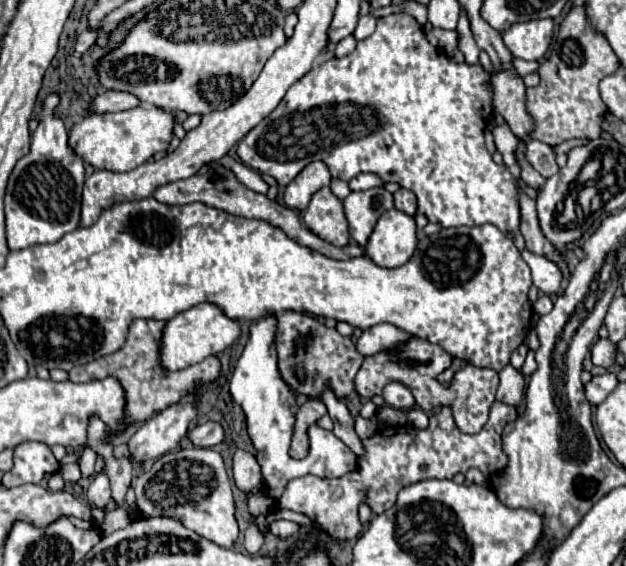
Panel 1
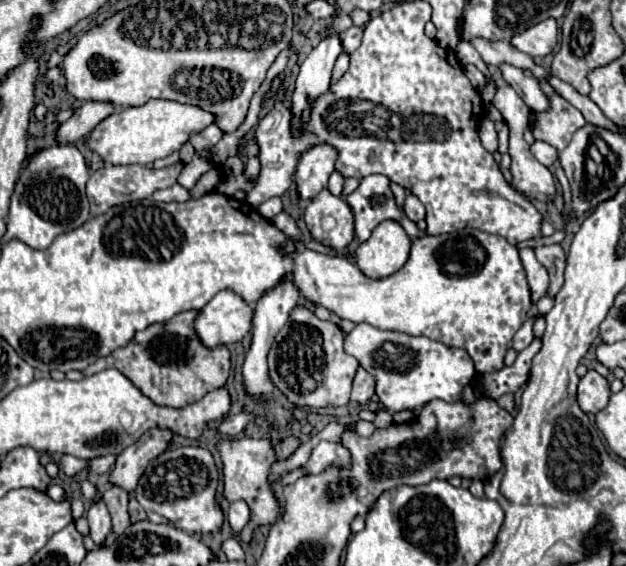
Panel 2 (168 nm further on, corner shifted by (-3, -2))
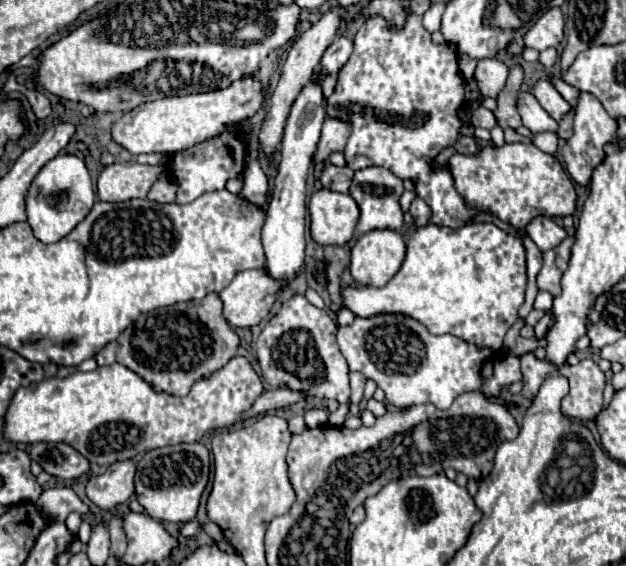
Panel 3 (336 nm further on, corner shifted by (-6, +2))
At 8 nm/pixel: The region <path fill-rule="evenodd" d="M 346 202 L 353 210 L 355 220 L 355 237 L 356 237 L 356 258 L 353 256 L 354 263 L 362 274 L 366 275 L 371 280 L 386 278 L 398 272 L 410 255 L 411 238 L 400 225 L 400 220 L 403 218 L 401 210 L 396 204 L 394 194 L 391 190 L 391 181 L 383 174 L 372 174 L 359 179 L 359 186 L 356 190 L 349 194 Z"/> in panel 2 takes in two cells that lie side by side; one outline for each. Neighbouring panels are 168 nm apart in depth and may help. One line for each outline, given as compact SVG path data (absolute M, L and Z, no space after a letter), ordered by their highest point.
M383 174L359 179L359 186L347 196L346 202L353 210L358 243L368 240L380 222L398 222L403 218L391 190L391 181Z
M386 220L372 230L368 240L356 246L354 263L367 278L378 280L395 274L406 264L411 238L399 221Z

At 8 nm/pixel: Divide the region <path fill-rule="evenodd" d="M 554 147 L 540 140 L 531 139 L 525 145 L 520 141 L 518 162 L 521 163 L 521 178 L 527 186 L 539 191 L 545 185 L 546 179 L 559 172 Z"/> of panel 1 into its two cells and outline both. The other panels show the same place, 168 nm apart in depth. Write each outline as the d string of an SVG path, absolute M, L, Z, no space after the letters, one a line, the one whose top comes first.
M531 139L531 142L526 145L525 157L530 166L535 168L545 179L551 178L560 170L555 161L554 147L540 140Z
M520 141L520 147L518 151L518 162L521 163L521 178L527 186L534 188L536 191L539 191L541 187L545 185L546 179L531 167L530 164L526 161L525 157L526 145L523 141Z

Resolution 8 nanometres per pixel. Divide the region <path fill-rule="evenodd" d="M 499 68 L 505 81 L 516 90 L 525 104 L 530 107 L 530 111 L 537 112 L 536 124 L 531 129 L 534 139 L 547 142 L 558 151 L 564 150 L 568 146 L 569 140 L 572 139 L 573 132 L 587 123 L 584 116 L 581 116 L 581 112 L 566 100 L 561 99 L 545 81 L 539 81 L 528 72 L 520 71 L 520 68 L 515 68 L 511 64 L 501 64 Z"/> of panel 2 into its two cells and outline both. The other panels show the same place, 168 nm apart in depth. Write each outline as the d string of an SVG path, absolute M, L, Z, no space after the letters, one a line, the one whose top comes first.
M501 64L499 68L505 81L516 90L530 111L540 113L550 110L551 100L541 88L541 81L511 64Z
M541 81L541 88L551 100L551 107L546 112L536 113L536 124L531 132L535 140L547 142L556 150L562 151L568 146L573 132L585 126L587 122L581 112L561 99L545 81Z

